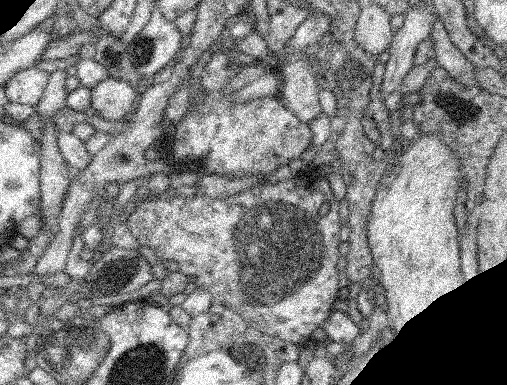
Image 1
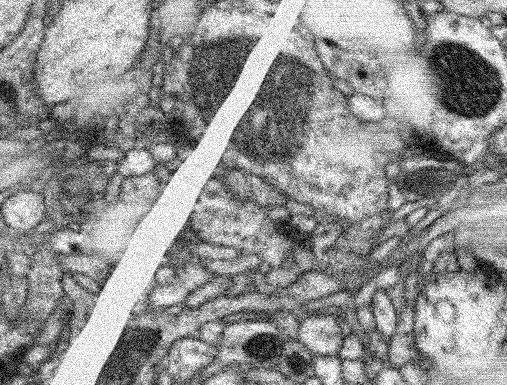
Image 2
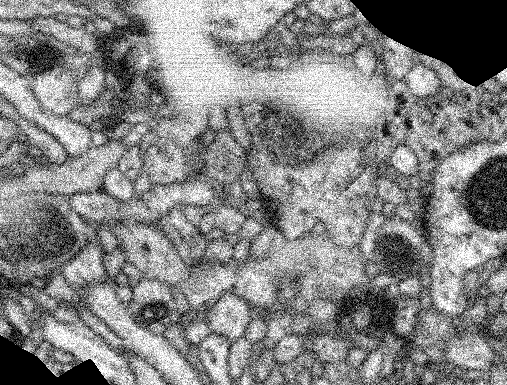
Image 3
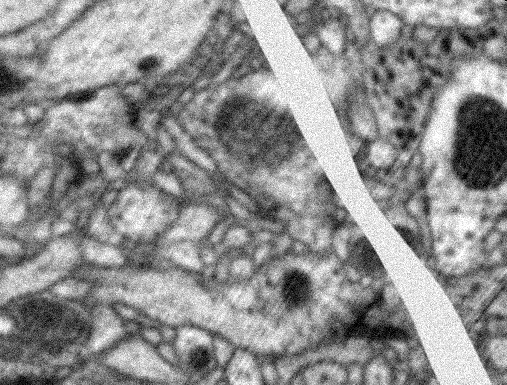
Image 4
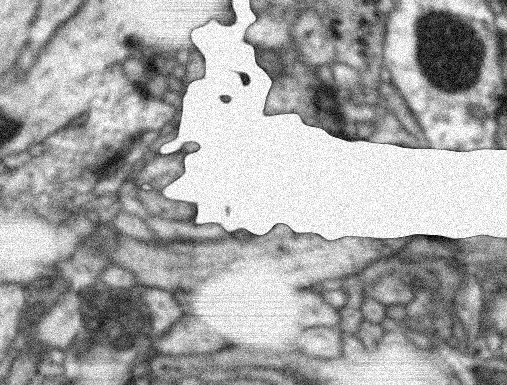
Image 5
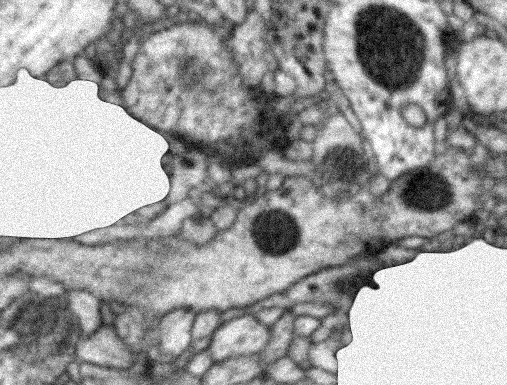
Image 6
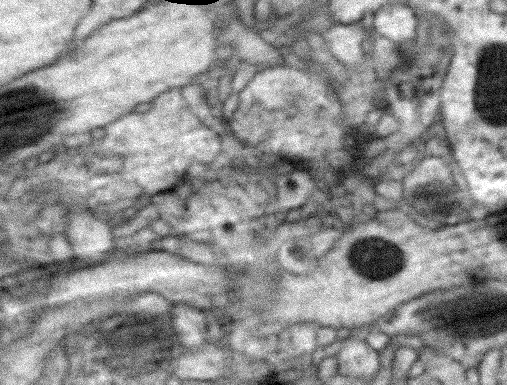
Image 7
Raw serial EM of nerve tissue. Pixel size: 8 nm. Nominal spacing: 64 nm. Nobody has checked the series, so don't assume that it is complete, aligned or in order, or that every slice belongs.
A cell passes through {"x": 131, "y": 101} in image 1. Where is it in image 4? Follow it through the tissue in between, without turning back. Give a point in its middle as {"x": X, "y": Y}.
{"x": 245, "y": 375}

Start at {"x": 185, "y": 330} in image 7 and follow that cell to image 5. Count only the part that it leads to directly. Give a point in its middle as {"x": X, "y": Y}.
{"x": 167, "y": 310}

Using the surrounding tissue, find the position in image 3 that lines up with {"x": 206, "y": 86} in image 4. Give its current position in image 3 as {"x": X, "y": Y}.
{"x": 268, "y": 66}

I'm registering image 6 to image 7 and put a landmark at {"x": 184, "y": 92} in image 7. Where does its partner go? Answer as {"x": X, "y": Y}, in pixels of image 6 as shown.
{"x": 77, "y": 61}

